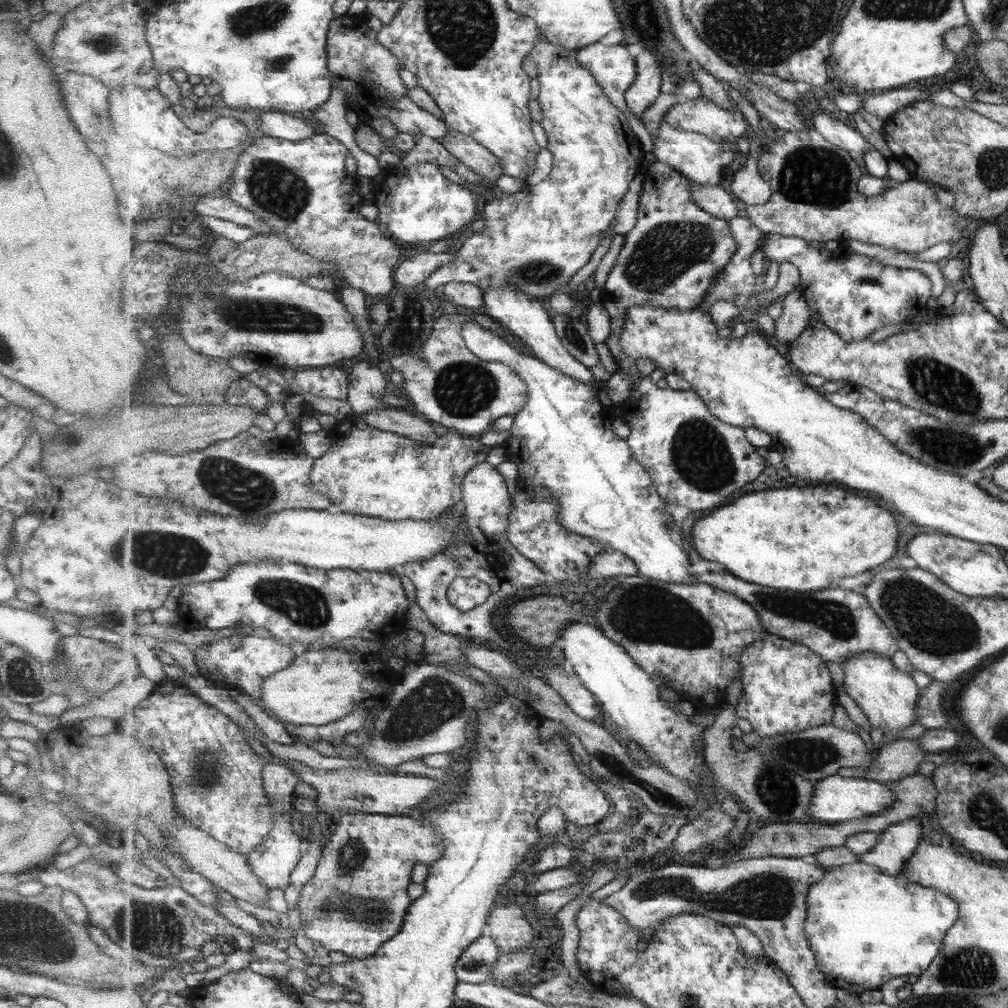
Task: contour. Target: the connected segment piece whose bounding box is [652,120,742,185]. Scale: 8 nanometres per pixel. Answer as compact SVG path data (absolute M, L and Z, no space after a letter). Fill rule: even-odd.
M665 120L661 123L661 127L657 129L656 134L653 134L653 138L654 150L652 153L656 160L669 164L669 166L676 168L689 180L697 181L700 185L719 184L723 168L727 164L731 164L733 160L737 160L739 154L742 153L736 142L719 144L704 134L675 129L675 127L669 125Z

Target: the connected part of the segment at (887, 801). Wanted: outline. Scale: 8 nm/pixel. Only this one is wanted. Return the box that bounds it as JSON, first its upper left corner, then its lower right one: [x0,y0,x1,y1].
[810,774,897,825]

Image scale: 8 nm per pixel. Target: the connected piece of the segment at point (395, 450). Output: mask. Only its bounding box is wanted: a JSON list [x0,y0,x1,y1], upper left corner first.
[312,417,491,520]

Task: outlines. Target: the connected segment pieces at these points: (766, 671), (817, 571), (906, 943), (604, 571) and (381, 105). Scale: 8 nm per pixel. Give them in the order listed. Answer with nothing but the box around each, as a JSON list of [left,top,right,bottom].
[[734,631,837,736],[690,486,899,592],[805,863,959,994],[583,551,638,578],[328,15,450,139]]

